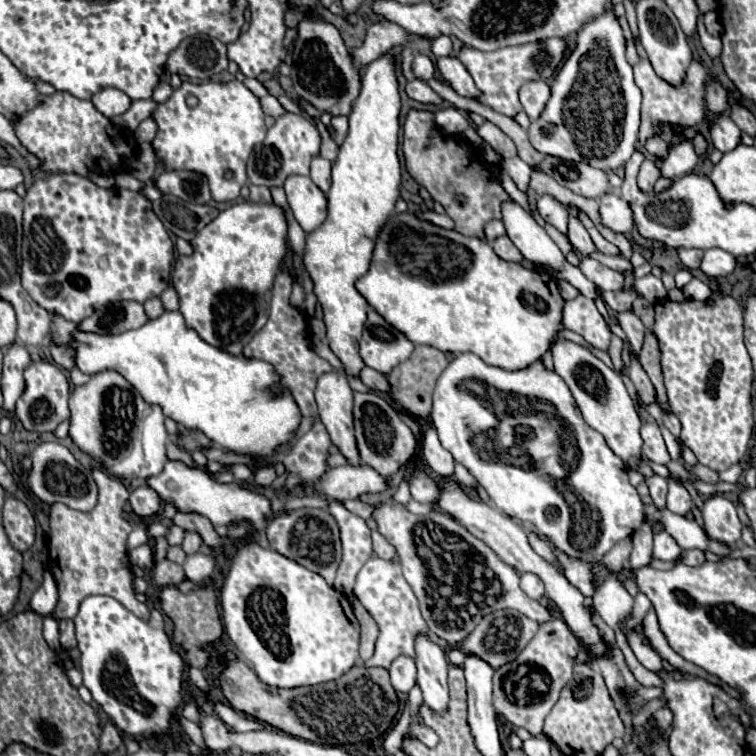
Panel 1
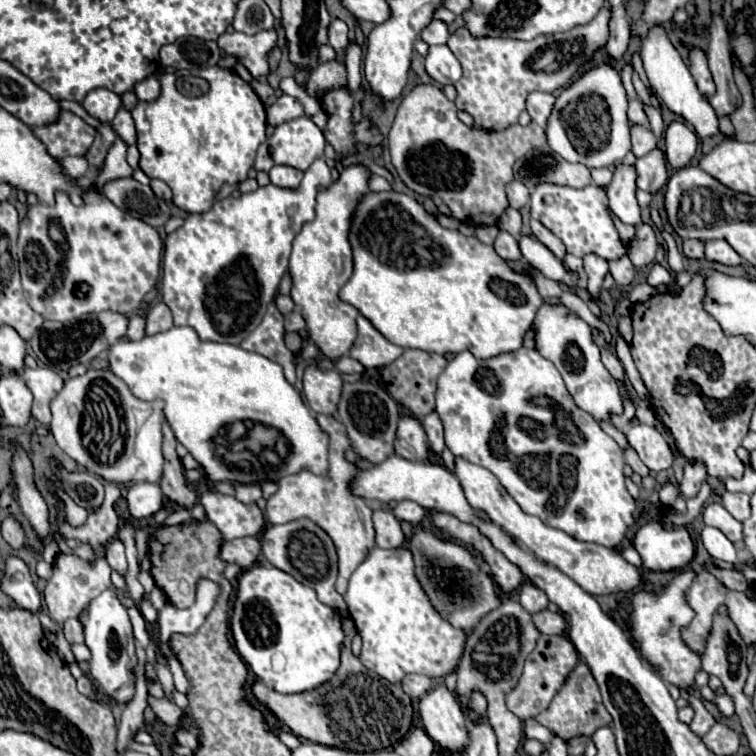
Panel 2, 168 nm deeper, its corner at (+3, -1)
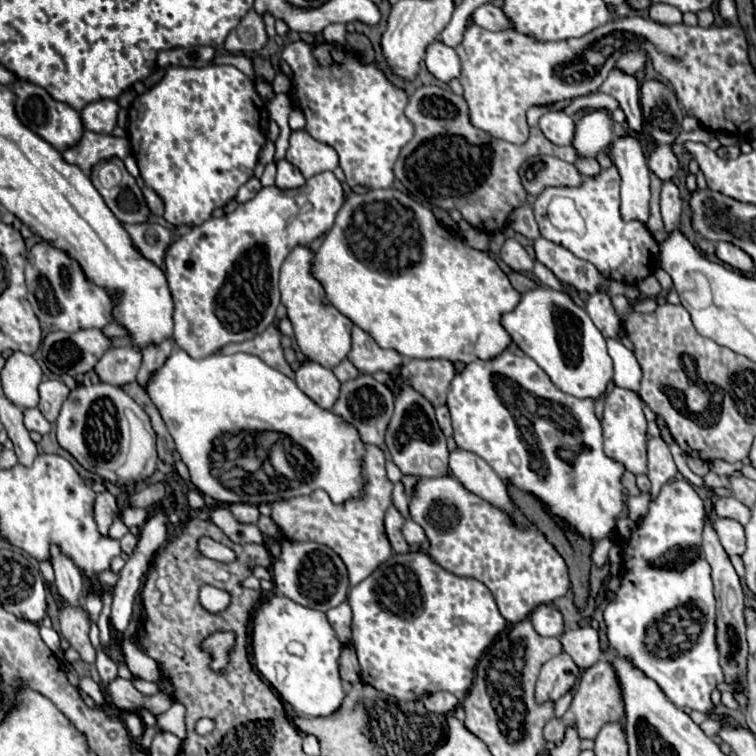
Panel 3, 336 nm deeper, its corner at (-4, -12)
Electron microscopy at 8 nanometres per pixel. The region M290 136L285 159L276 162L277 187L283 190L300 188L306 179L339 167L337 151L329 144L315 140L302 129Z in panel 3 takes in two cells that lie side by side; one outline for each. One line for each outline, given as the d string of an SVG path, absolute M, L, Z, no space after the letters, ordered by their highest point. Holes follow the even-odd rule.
M302 129L292 132L290 136L285 159L297 167L306 179L339 167L337 151L329 144L315 140Z
M286 159L276 162L276 186L286 189L300 188L305 185L306 178L297 167Z

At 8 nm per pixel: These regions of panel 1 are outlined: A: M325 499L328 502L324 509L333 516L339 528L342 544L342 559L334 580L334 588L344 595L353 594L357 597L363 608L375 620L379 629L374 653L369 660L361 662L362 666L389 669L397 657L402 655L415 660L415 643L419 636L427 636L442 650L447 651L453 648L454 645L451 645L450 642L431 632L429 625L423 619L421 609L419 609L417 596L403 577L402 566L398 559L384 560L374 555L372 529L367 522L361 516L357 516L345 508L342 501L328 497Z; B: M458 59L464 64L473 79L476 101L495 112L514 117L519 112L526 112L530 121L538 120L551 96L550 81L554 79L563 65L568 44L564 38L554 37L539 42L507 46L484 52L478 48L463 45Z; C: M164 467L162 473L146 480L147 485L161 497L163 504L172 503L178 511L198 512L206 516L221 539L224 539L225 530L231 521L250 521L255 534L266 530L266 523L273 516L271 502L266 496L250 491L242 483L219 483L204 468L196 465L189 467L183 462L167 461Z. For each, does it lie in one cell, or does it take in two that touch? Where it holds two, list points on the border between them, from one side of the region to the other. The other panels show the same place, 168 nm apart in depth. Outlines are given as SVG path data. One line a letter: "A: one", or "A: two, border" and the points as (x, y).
A: two, border (373, 554), (356, 573), (352, 593)
B: two, border (548, 82), (544, 79), (532, 79), (527, 81), (518, 90), (517, 94), (522, 110)
C: one

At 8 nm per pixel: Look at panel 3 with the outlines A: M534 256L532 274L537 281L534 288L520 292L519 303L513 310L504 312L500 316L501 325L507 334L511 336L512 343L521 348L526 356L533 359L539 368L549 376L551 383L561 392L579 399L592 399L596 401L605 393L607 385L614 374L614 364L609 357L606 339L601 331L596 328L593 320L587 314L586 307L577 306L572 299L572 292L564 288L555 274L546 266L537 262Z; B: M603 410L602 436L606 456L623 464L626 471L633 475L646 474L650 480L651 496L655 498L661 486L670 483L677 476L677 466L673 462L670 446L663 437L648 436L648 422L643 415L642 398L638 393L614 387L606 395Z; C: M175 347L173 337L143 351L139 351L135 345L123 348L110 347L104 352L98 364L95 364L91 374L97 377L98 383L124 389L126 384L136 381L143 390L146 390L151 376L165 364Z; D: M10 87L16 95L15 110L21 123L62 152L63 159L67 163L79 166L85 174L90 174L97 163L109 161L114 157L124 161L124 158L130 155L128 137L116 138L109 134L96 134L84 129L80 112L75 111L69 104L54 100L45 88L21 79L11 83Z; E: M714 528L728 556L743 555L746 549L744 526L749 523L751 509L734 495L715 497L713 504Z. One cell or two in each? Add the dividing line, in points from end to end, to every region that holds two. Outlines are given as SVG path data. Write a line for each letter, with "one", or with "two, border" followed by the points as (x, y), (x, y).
A: two, border (537, 282), (552, 289), (564, 288)
B: two, border (648, 436), (645, 450), (647, 459), (646, 473)
C: two, border (142, 351), (140, 365), (135, 376), (136, 380)
D: two, border (84, 129), (79, 141), (62, 153)
E: two, border (715, 517), (728, 517), (738, 521), (743, 526)

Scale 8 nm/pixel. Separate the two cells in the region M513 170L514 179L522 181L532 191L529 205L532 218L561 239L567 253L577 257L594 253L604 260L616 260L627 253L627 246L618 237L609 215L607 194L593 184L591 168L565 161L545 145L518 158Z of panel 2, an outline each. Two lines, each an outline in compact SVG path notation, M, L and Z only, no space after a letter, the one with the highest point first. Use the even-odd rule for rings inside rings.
M548 146L534 148L518 158L513 167L514 179L533 191L539 183L553 183L565 188L582 189L593 184L591 168L565 161Z
M539 183L531 192L529 208L534 220L540 221L546 229L561 239L567 253L577 257L594 253L604 260L616 260L627 253L627 246L618 237L613 219L609 215L607 194L595 184L574 189L553 183Z

